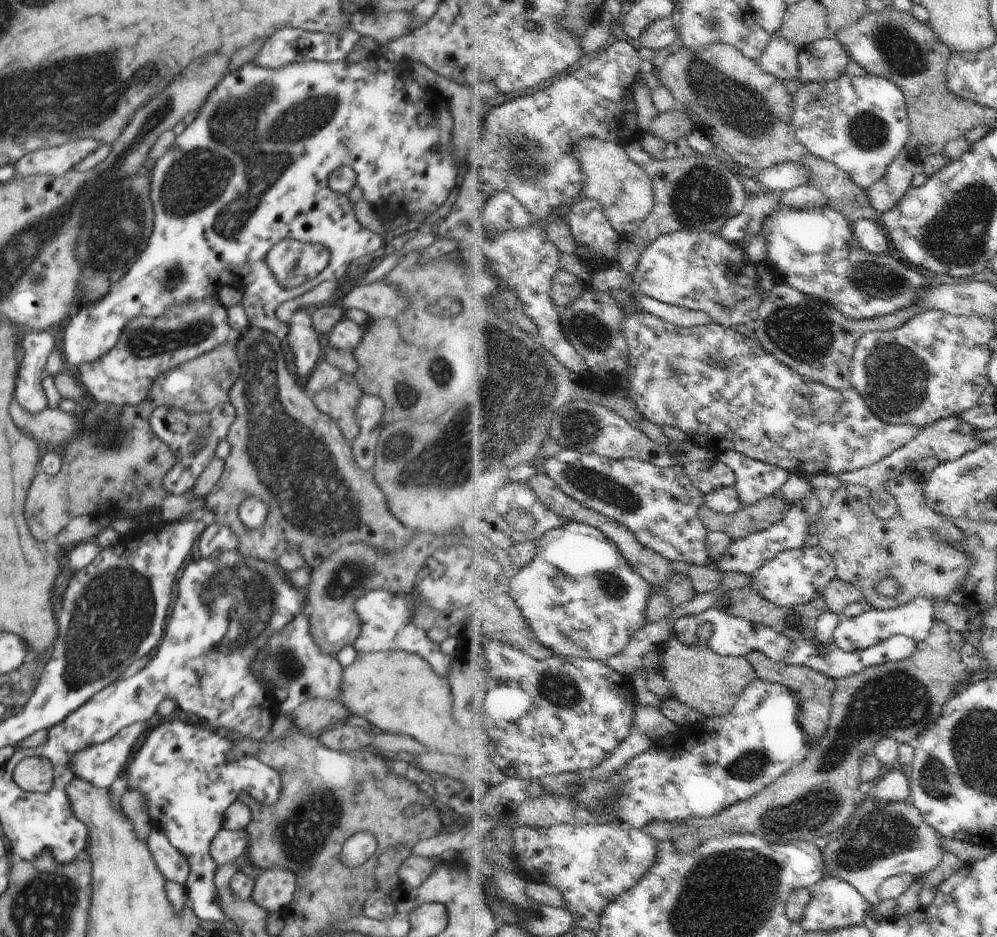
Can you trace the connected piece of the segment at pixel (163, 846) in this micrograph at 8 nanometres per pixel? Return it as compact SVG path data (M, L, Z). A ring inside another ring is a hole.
M152 828L147 836L146 844L165 880L185 886L189 875L187 858L170 844L166 833Z

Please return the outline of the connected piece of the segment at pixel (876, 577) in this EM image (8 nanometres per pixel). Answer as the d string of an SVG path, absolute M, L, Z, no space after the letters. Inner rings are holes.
M905 474L891 480L887 484L889 491L898 499L899 509L894 518L882 520L873 509L874 492L864 485L846 486L842 488L832 506L822 514L818 524L818 538L815 542L824 548L837 560L839 576L842 580L858 585L865 592L870 606L876 609L895 609L911 603L917 596L932 597L934 600L946 601L949 594L964 584L969 568L973 566L971 558L961 551L961 542L965 539L961 528L958 528L952 518L934 512L926 504L924 497L925 478L913 478ZM886 578L896 578L901 591L895 596L884 596L878 592L878 584Z

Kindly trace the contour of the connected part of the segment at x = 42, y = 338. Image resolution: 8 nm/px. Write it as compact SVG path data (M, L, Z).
M63 325L46 331L33 332L18 328L18 339L24 348L24 357L19 364L14 398L32 415L47 409L47 396L41 385L45 366L51 350L59 343Z

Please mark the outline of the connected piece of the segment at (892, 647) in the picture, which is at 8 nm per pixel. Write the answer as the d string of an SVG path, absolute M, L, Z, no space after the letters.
M718 607L702 609L698 615L681 617L675 624L677 637L690 647L701 646L701 628L710 623L713 627L709 647L723 657L748 657L756 651L764 652L775 661L784 661L789 665L809 666L835 679L851 677L864 672L867 668L892 661L909 659L916 650L917 642L908 635L896 635L880 644L855 653L846 652L835 639L835 632L843 617L838 613L827 611L819 620L817 635L811 639L794 640L780 634L773 628L752 622L721 611Z

